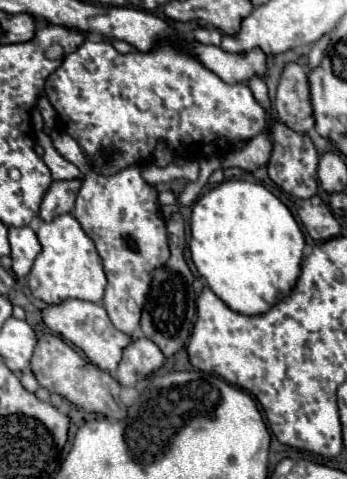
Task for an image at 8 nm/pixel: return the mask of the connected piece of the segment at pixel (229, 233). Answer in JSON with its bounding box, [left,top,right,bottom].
[191,181,305,315]

